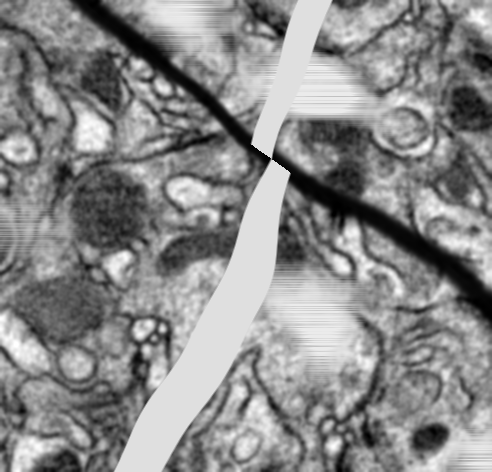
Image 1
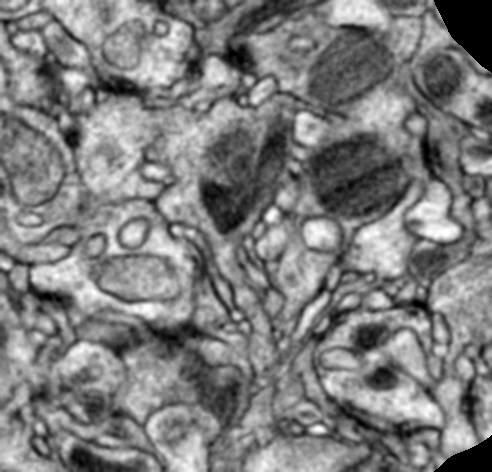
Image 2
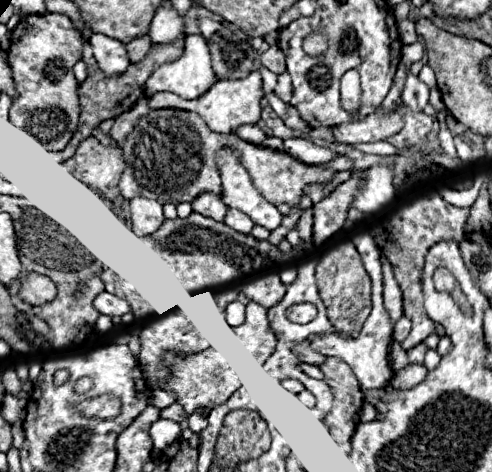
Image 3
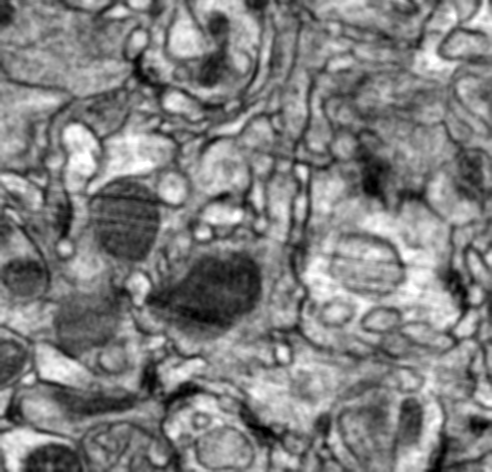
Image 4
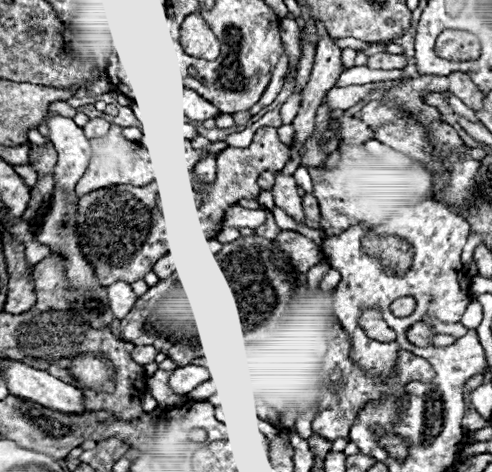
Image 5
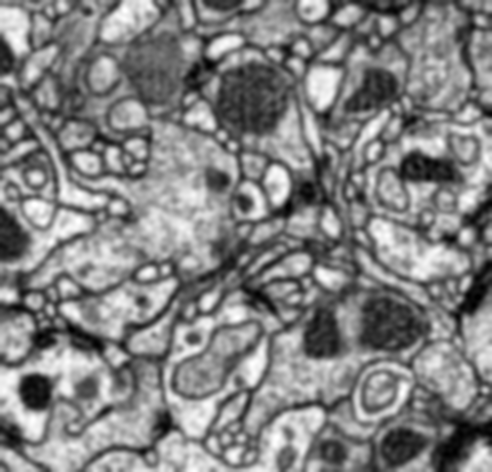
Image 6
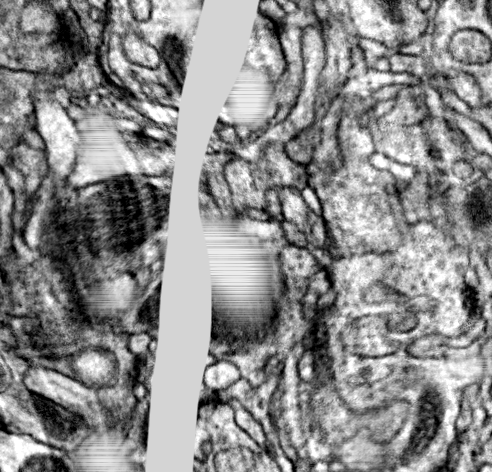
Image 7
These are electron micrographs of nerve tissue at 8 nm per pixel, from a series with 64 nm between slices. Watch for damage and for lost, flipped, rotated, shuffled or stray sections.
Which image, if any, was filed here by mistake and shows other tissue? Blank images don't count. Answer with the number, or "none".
none

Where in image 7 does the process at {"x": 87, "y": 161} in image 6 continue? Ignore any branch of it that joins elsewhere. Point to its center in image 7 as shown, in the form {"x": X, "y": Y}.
{"x": 223, "y": 375}

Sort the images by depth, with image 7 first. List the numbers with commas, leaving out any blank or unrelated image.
7, 5, 4, 2, 3, 1, 6

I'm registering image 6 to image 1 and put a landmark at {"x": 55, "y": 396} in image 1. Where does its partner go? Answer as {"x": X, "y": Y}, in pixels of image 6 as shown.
{"x": 70, "y": 50}

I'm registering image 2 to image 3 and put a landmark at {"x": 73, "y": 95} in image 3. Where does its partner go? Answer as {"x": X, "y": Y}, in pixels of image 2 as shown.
{"x": 464, "y": 119}

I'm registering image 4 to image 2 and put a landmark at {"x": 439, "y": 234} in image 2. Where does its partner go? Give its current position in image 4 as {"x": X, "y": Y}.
{"x": 84, "y": 136}

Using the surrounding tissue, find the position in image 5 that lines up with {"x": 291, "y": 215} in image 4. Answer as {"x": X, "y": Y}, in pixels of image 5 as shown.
{"x": 302, "y": 210}

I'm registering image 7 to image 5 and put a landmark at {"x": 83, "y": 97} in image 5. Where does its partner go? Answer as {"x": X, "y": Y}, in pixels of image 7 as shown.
{"x": 77, "y": 86}

